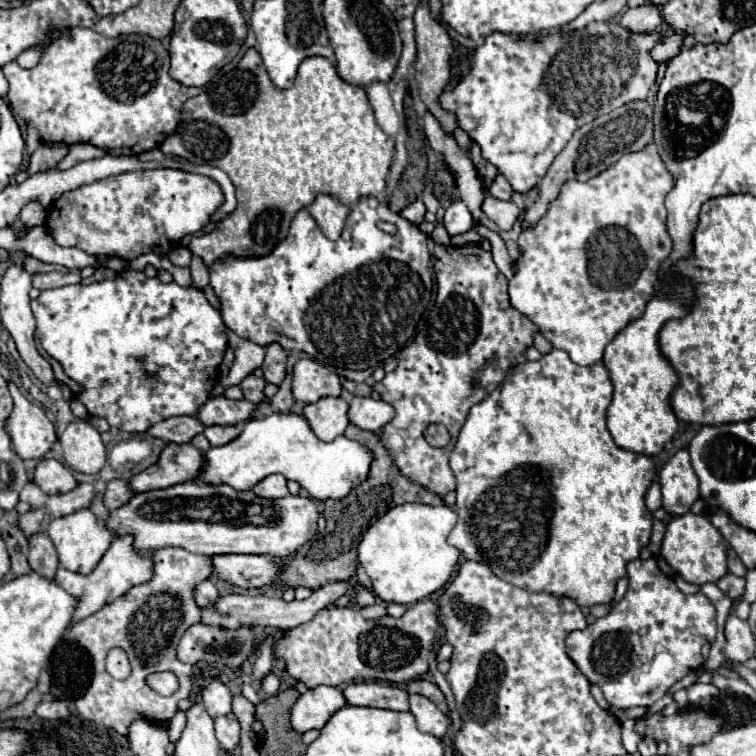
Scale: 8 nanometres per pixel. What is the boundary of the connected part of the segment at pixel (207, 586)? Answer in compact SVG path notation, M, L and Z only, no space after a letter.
M203 580L203 582L199 582L199 584L195 586L193 594L195 594L195 602L197 602L197 606L209 606L209 602L215 602L215 600L219 598L217 588L215 588L215 584L213 584L211 580Z

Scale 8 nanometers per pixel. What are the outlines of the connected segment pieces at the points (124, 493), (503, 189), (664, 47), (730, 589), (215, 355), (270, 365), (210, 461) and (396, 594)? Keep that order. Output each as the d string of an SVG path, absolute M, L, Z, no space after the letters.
M111 480L111 482L107 482L105 494L103 494L103 504L105 504L105 508L115 510L115 508L123 506L133 494L135 492L131 492L127 488L127 482L125 480Z
M497 174L497 178L483 190L487 190L487 194L491 194L491 196L495 196L499 200L509 200L511 194L513 194L513 188L509 186L509 182L505 180L503 174Z
M669 34L663 36L651 50L651 58L657 60L659 64L669 64L677 54L681 54L683 50L683 34Z
M727 572L727 574L717 582L717 586L719 586L725 594L729 594L733 600L739 600L739 598L743 596L743 592L745 592L745 578Z
M123 270L117 274L117 278L113 280L103 280L103 282L95 282L95 284L75 284L75 286L61 286L55 290L43 290L39 294L39 298L31 300L31 310L35 312L35 318L39 320L39 340L43 350L61 362L61 366L65 368L65 372L77 380L83 386L83 392L79 394L79 400L87 406L89 414L93 416L101 416L105 418L111 426L123 430L123 432L133 432L133 434L141 434L145 432L149 426L171 418L171 416L193 416L199 406L203 406L209 398L211 398L211 390L217 384L217 370L219 364L223 360L225 348L227 348L227 336L225 336L225 324L221 320L221 314L205 300L203 292L197 288L183 288L175 282L171 284L163 284L159 278L147 278L143 272L137 270Z
M277 342L267 344L267 356L261 366L265 380L273 384L281 384L285 378L285 366L287 366L287 350L283 350L281 344Z
M269 414L265 418L253 418L245 422L239 438L219 448L207 448L203 452L203 466L195 478L201 484L229 484L235 490L251 490L269 474L283 474L287 480L299 482L317 500L339 500L365 480L373 454L359 442L337 436L333 442L319 440L303 416L297 414Z
M401 504L385 512L363 534L357 550L359 564L371 578L373 592L383 602L415 604L441 590L451 578L461 552L447 544L457 514L447 506Z

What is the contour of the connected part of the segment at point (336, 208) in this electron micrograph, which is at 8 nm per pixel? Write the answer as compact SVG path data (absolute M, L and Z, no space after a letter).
M319 194L307 210L329 240L337 240L341 236L345 218L349 214L349 208L345 204L329 194Z

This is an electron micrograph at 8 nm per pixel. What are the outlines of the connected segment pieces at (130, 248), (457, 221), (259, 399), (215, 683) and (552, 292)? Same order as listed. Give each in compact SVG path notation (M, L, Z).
M179 168L133 170L65 192L47 212L47 230L59 246L133 260L147 252L167 254L183 236L207 226L223 202L221 186L207 176Z
M455 200L447 210L445 210L445 218L443 218L443 226L449 232L449 236L457 236L457 234L465 234L473 228L473 216L467 210L467 206L461 200Z
M247 376L241 384L241 390L245 394L245 400L253 402L253 404L263 404L263 402L269 402L269 398L265 396L263 388L265 388L265 380L263 378L257 378L257 376Z
M211 680L205 688L203 688L203 702L205 702L205 710L211 718L217 716L225 716L231 712L231 690L221 682L221 680Z
M651 142L647 144L641 152L629 152L629 154L623 154L613 166L609 166L605 172L599 172L595 178L587 180L587 182L577 182L577 180L567 180L563 186L561 186L561 192L559 196L549 204L549 210L547 214L533 226L533 228L527 228L521 232L517 244L519 244L519 250L521 250L521 256L517 258L515 262L515 276L509 280L509 296L511 296L511 302L513 306L525 314L537 328L539 332L559 350L565 350L569 354L569 358L581 366L589 366L589 364L595 364L603 358L603 350L605 346L633 320L641 318L643 312L645 312L645 306L647 302L653 298L653 292L655 292L655 286L657 286L657 270L659 266L669 258L669 254L673 252L673 240L667 232L667 208L665 208L665 196L669 190L673 190L673 184L675 184L675 178L671 176L671 172L665 168L659 152L657 152L657 146Z

